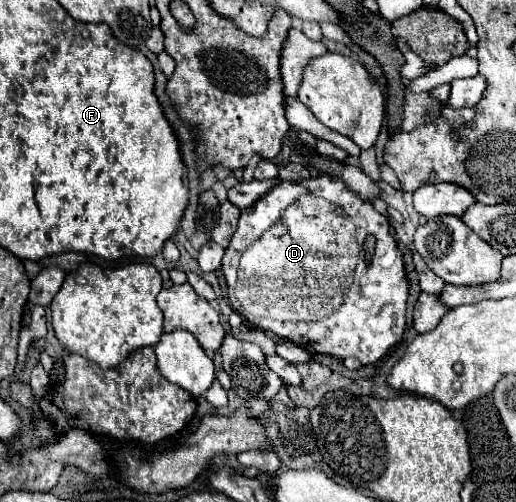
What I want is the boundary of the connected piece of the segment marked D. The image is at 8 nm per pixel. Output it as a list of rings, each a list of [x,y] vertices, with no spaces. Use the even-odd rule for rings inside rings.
[[[321,175],[315,179],[305,179],[305,183],[299,185],[305,187],[309,193],[301,195],[293,205],[291,205],[291,183],[281,181],[267,195],[263,195],[253,207],[241,211],[237,231],[231,239],[231,245],[225,249],[221,265],[223,275],[227,279],[229,303],[253,327],[289,339],[309,353],[325,353],[339,359],[355,357],[363,365],[373,365],[403,339],[405,307],[409,301],[409,281],[405,275],[403,253],[399,251],[395,239],[389,233],[389,221],[381,213],[377,213],[371,203],[361,201],[335,177]],[[329,307],[341,309],[337,309],[337,313],[329,313]]]

